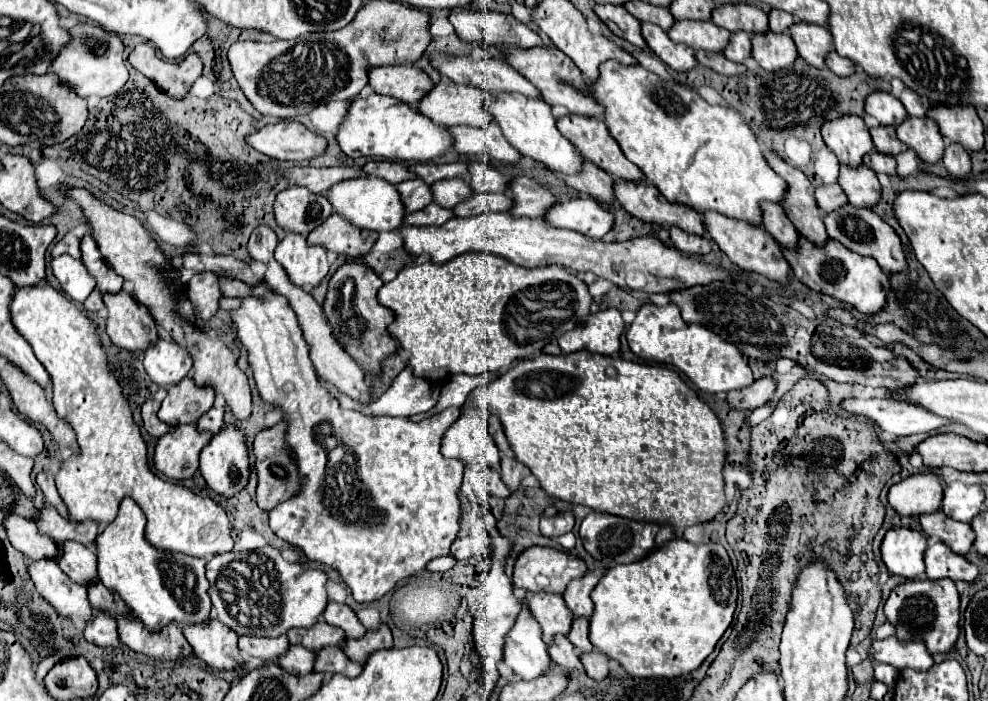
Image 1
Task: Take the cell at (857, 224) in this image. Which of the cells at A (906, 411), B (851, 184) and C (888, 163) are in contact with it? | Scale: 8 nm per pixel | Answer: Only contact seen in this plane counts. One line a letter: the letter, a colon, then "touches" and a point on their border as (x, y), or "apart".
A: apart
B: touches (859, 206)
C: apart

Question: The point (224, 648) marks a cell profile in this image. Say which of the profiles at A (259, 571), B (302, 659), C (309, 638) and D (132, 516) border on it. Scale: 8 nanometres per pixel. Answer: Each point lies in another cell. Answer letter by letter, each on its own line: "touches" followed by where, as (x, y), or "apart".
A: touches (225, 624)
B: apart
C: apart
D: touches (197, 621)

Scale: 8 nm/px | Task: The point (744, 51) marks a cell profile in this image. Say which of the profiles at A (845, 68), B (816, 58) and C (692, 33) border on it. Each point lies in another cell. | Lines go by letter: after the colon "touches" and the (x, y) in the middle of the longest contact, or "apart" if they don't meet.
A: apart
B: apart
C: touches (726, 42)

